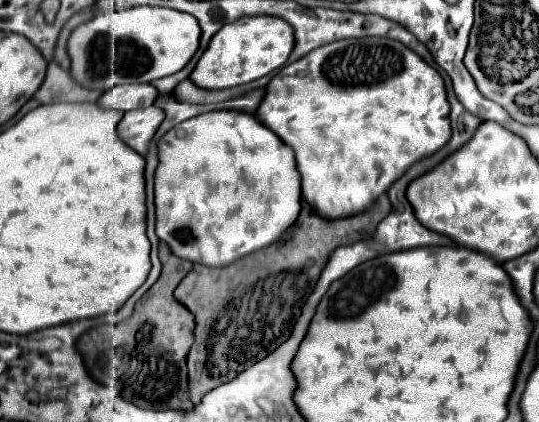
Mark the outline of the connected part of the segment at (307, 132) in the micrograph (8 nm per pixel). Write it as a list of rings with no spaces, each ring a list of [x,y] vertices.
[[[363,38],[363,40],[337,40],[333,44],[315,48],[309,52],[309,56],[303,56],[301,60],[287,64],[279,70],[279,74],[269,82],[267,94],[255,112],[267,128],[273,128],[273,132],[285,140],[285,144],[291,146],[295,152],[297,168],[301,172],[301,182],[303,182],[303,198],[315,208],[315,212],[323,218],[345,218],[345,216],[355,216],[357,212],[365,212],[383,192],[389,190],[397,178],[401,178],[411,164],[417,160],[435,154],[441,146],[449,142],[449,102],[447,102],[447,92],[445,92],[445,82],[441,80],[441,74],[431,68],[423,58],[419,58],[413,50],[409,50],[405,44],[391,40],[391,38]]]

